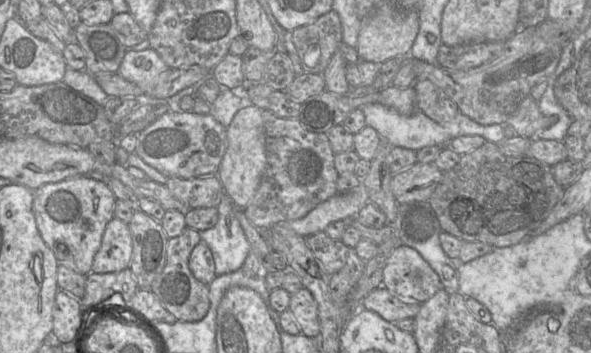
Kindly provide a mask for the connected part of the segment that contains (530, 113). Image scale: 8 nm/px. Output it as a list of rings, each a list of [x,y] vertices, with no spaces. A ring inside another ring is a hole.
[[[529,95],[521,101],[506,123],[510,124],[518,135],[531,138],[537,131],[547,129],[557,121],[556,115],[543,115],[539,110],[538,102]]]

